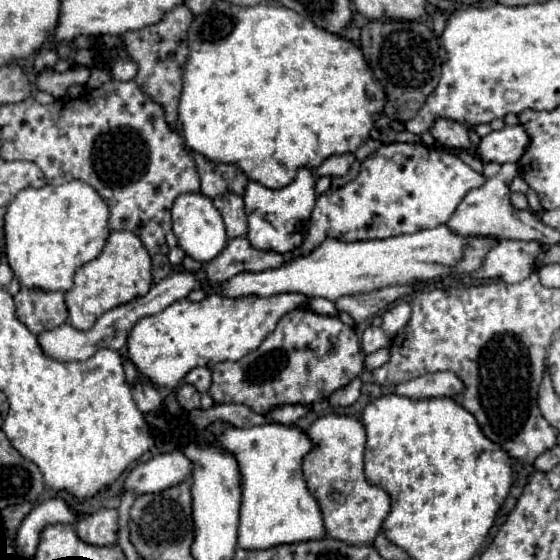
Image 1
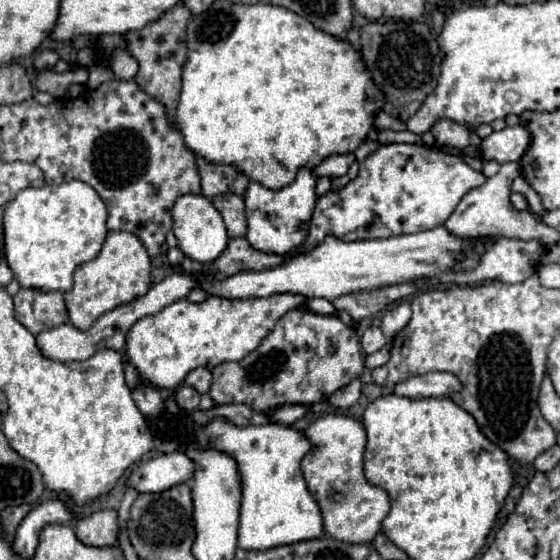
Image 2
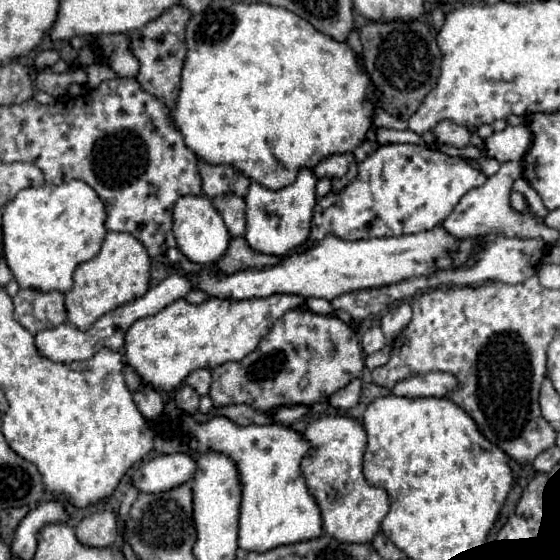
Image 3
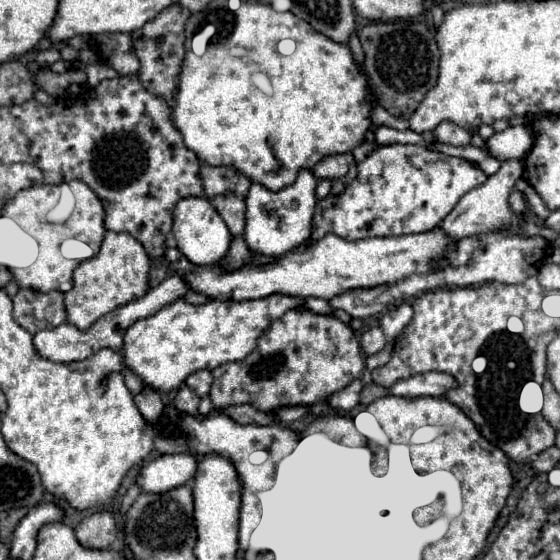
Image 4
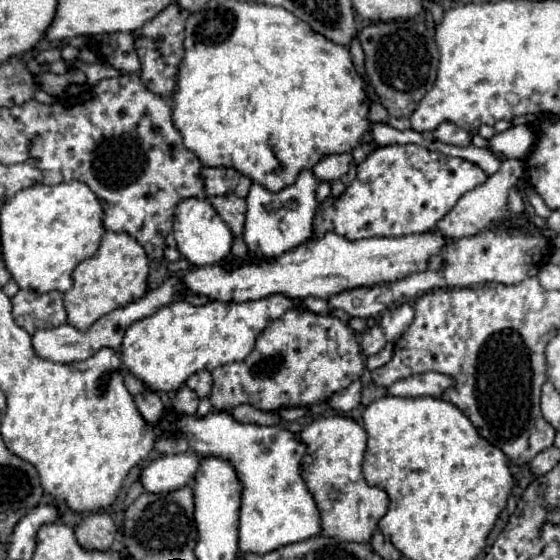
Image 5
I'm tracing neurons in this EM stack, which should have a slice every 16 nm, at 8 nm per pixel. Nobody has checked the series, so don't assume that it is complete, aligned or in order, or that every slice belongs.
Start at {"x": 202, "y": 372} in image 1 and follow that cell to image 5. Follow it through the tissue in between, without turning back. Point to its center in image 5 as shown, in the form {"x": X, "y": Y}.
{"x": 202, "y": 383}

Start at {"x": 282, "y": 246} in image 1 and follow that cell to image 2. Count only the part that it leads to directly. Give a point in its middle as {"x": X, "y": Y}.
{"x": 278, "y": 220}

